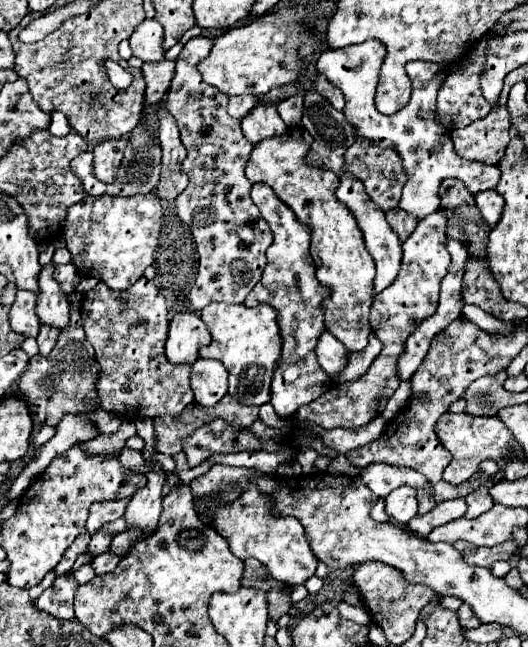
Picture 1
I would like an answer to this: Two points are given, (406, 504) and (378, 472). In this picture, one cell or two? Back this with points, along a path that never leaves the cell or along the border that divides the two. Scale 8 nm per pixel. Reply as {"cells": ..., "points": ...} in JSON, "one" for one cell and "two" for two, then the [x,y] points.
{"cells":"two","points":[[384,498],[391,491],[393,491],[393,489],[396,489],[401,485],[408,485],[409,487],[413,487],[413,489],[416,489],[418,492]]}

